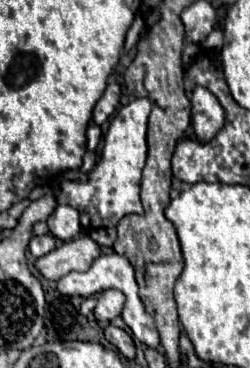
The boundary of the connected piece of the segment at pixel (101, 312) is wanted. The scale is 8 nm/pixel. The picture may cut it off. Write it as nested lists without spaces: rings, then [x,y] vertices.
[[[105,290],[105,292],[101,292],[99,294],[99,304],[93,310],[97,322],[101,322],[101,324],[113,322],[121,314],[123,304],[125,304],[123,292],[119,292],[119,290]]]

